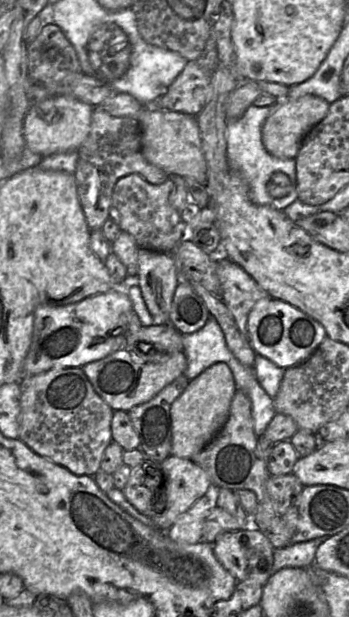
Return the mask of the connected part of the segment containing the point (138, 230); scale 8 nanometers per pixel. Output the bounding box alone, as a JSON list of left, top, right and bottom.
[109,174,188,253]

